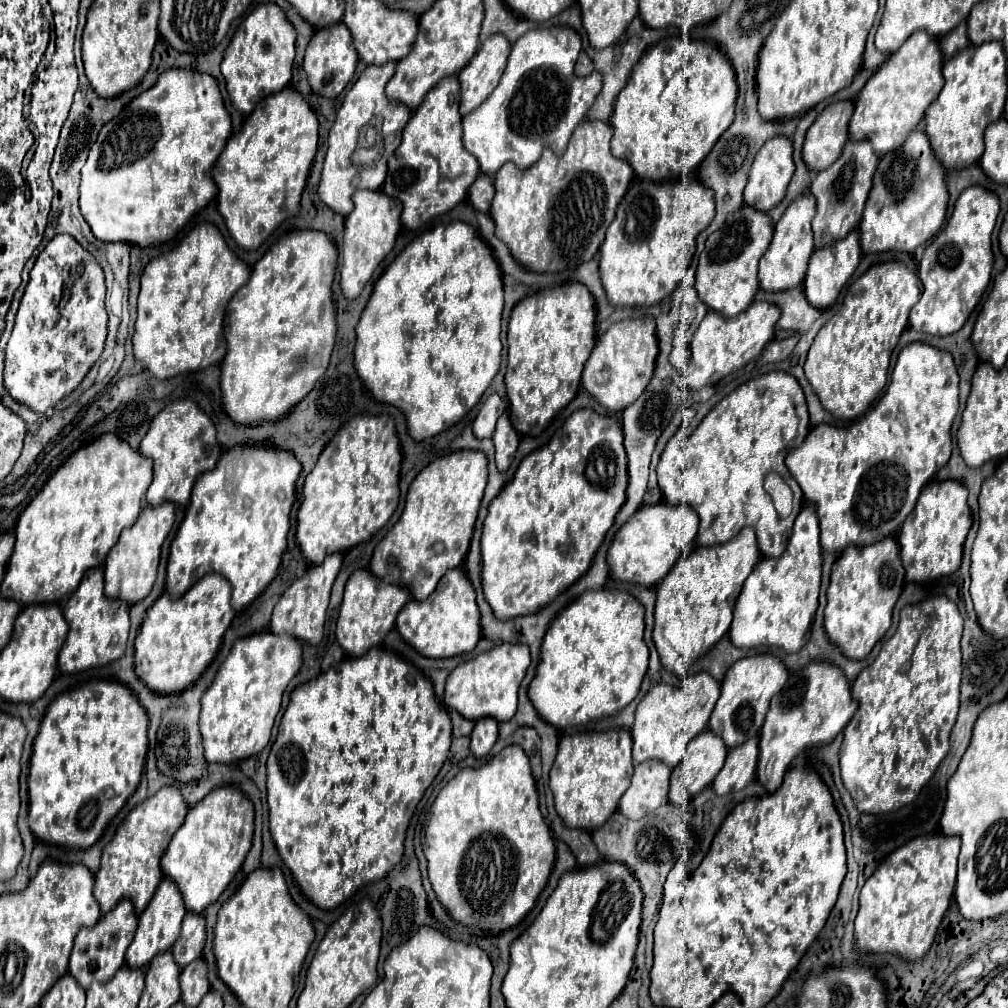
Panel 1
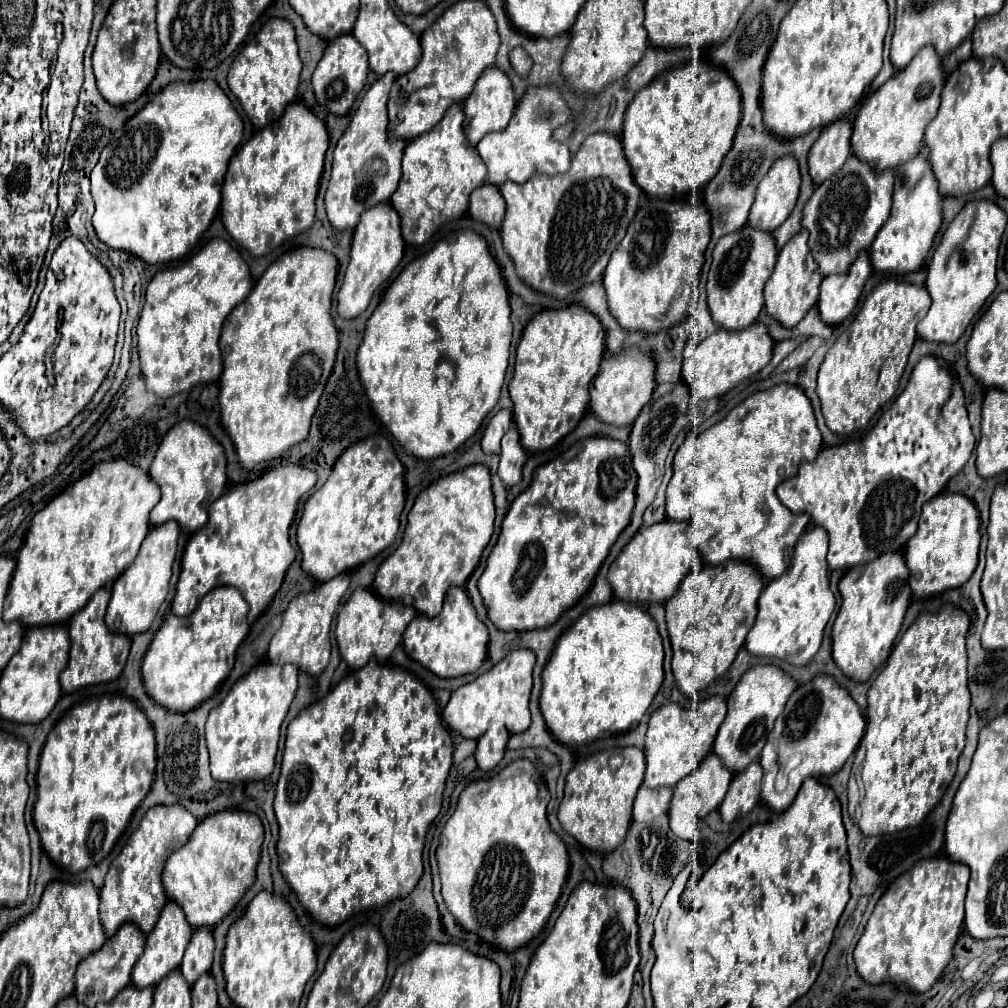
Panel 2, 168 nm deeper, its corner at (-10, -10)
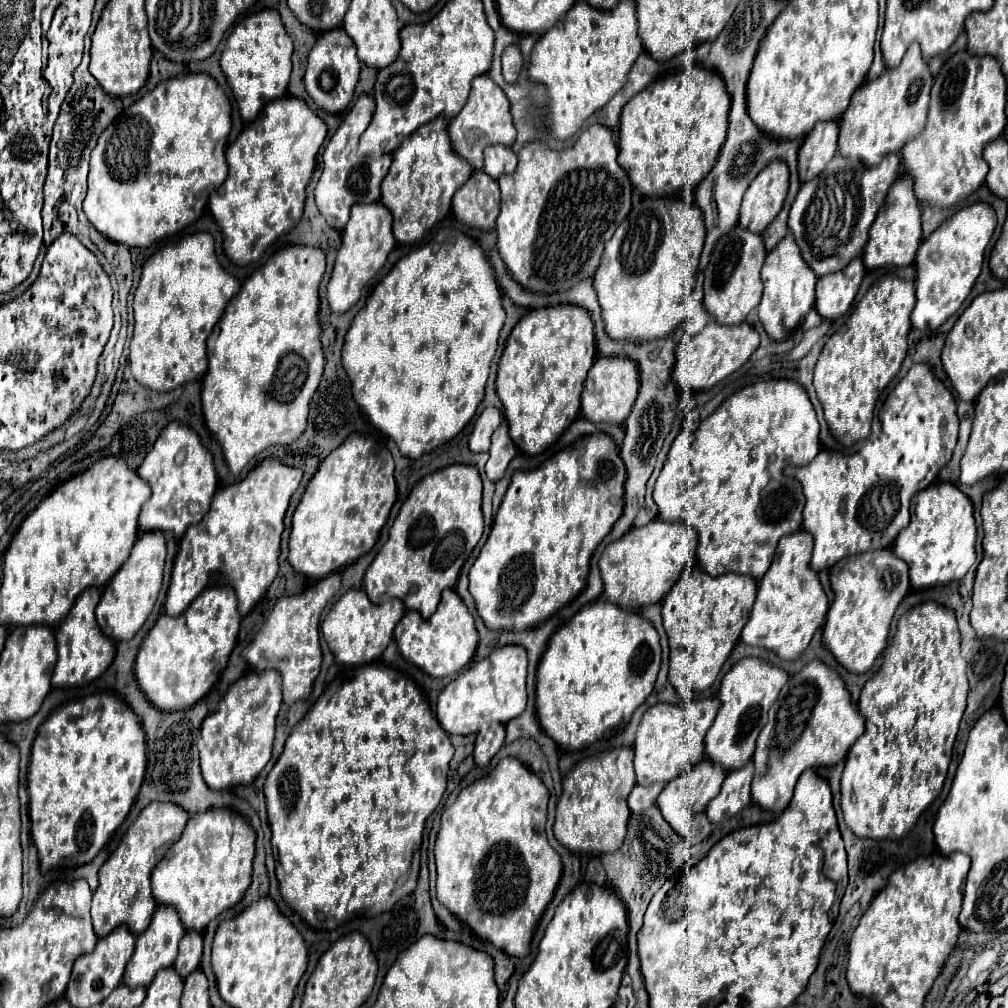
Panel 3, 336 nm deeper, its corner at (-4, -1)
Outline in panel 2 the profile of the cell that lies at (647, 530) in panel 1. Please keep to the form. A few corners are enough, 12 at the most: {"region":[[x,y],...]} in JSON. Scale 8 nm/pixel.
{"region":[[641,527],[609,567],[617,599],[665,603],[700,557],[701,533]]}

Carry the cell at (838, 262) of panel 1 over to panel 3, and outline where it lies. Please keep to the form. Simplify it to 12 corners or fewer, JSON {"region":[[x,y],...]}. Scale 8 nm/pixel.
{"region":[[861,258],[817,282],[815,310],[825,320],[843,316],[855,300]]}

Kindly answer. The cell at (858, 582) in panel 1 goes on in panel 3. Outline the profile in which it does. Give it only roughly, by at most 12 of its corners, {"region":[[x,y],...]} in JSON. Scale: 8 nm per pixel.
{"region":[[891,550],[831,568],[823,644],[867,672],[887,646],[909,568]]}

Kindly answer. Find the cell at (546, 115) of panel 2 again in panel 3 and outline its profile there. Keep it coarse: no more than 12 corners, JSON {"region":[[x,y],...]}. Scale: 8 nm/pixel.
{"region":[[505,146],[485,148],[483,172],[513,174],[517,154]]}

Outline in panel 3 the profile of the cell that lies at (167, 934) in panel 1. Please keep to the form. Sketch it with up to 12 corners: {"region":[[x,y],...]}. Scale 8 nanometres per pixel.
{"region":[[157,906],[137,936],[125,986],[147,988],[173,966],[185,928],[171,906]]}

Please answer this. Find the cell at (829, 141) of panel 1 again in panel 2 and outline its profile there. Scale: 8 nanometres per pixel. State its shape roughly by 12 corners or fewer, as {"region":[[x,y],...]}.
{"region":[[847,119],[821,131],[809,151],[815,185],[835,175],[851,155]]}

